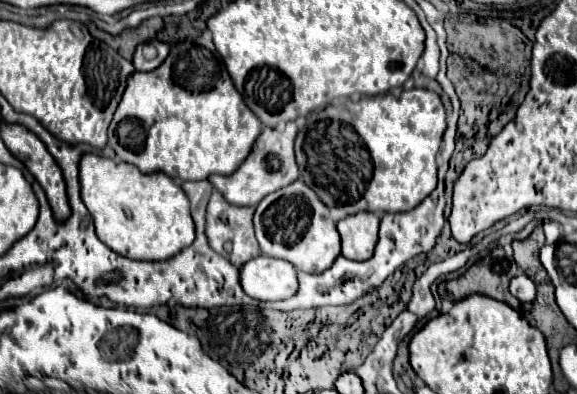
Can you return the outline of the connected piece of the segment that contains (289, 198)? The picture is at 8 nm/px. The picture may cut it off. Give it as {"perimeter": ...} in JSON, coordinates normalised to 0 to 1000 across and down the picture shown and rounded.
{"perimeter":[[[522,457],[459,497],[442,528],[438,569],[452,640],[497,660],[522,690],[556,695],[591,645],[591,604],[581,563],[570,553],[567,523]]]}

